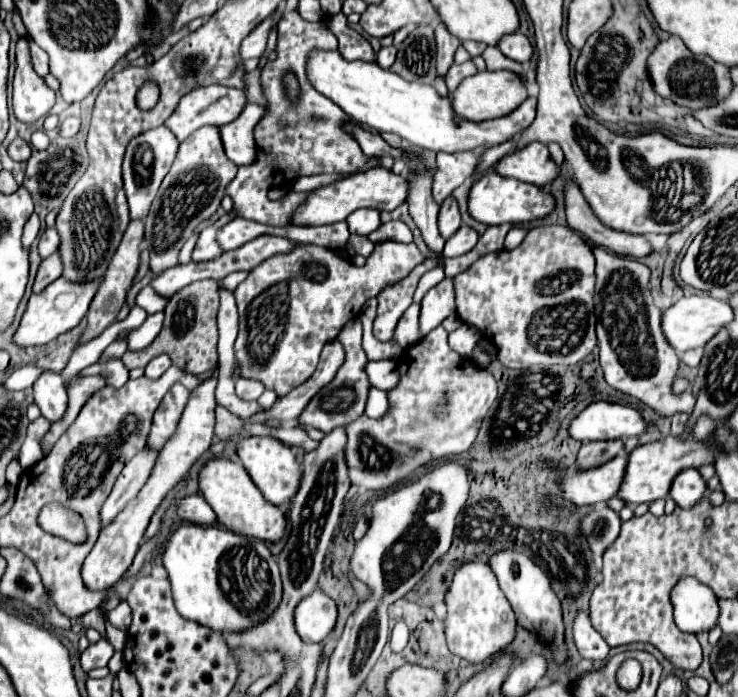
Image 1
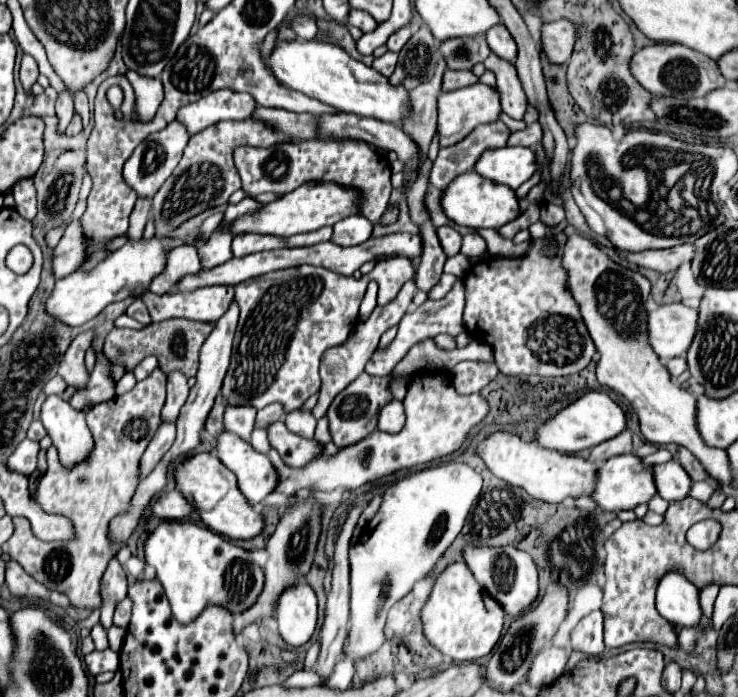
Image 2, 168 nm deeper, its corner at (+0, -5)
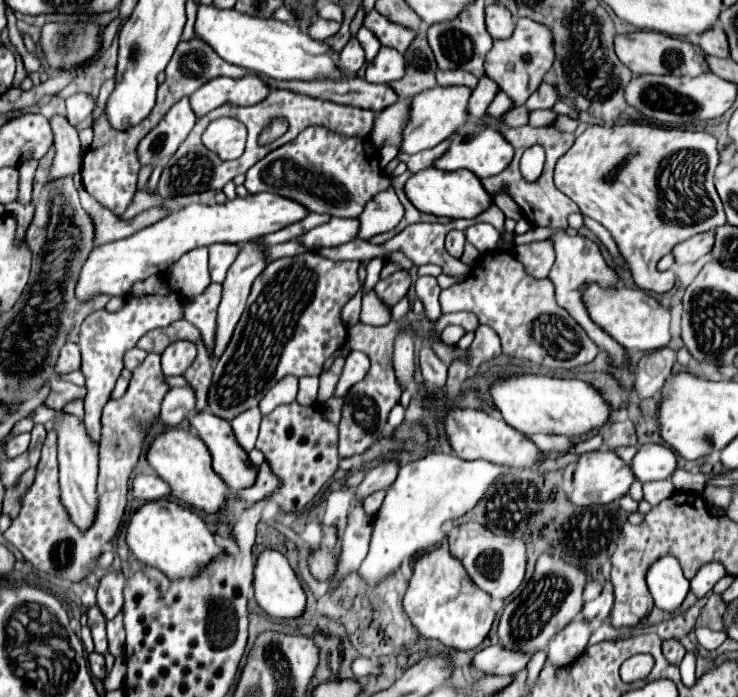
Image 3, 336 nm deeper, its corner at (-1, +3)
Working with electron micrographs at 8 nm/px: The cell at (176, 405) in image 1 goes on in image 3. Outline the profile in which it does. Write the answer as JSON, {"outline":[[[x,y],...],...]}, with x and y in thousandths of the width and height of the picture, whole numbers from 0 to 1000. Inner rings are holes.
{"outline":[[[237,491],[218,508],[221,537],[224,539],[248,539],[251,531],[262,522],[267,499],[262,491]]]}

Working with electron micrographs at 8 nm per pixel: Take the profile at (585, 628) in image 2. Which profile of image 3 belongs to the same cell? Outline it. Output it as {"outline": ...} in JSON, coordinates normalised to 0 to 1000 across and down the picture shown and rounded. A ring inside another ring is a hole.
{"outline":[[[822,838],[822,841],[814,846],[814,852],[812,852],[809,861],[795,864],[795,867],[790,869],[787,884],[790,884],[790,890],[801,892],[801,890],[806,890],[806,884],[825,884],[828,869],[831,869],[831,844]]]}

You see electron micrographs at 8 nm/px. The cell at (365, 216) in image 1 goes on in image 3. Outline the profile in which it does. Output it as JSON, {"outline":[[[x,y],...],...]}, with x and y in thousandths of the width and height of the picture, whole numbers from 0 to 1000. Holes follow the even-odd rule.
{"outline":[[[449,313],[443,321],[424,327],[413,339],[402,344],[411,347],[419,359],[430,359],[435,353],[459,353],[484,341],[486,333],[486,313]]]}

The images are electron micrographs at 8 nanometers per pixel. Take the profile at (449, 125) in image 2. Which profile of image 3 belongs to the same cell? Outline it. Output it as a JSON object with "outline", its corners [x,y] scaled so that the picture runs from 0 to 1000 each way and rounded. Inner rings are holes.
{"outline":[[[587,123],[584,129],[565,135],[565,141],[557,146],[557,169],[554,169],[554,178],[549,184],[543,218],[565,221],[570,215],[592,209],[595,204],[614,195],[614,189],[619,189],[619,184],[625,184],[625,178],[630,178],[630,172],[636,172],[633,149],[636,149],[638,132],[641,129],[630,126],[630,123],[606,123],[606,126]]]}

